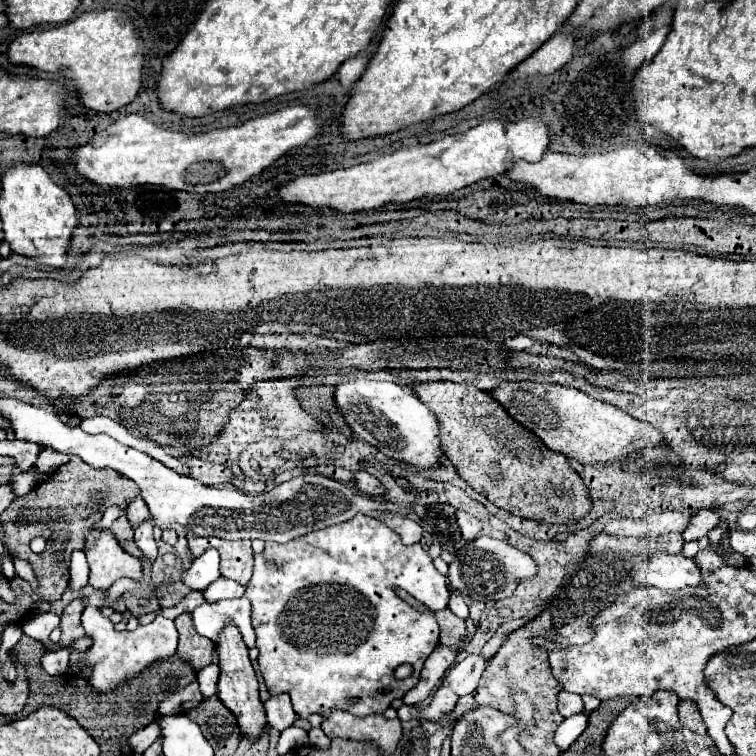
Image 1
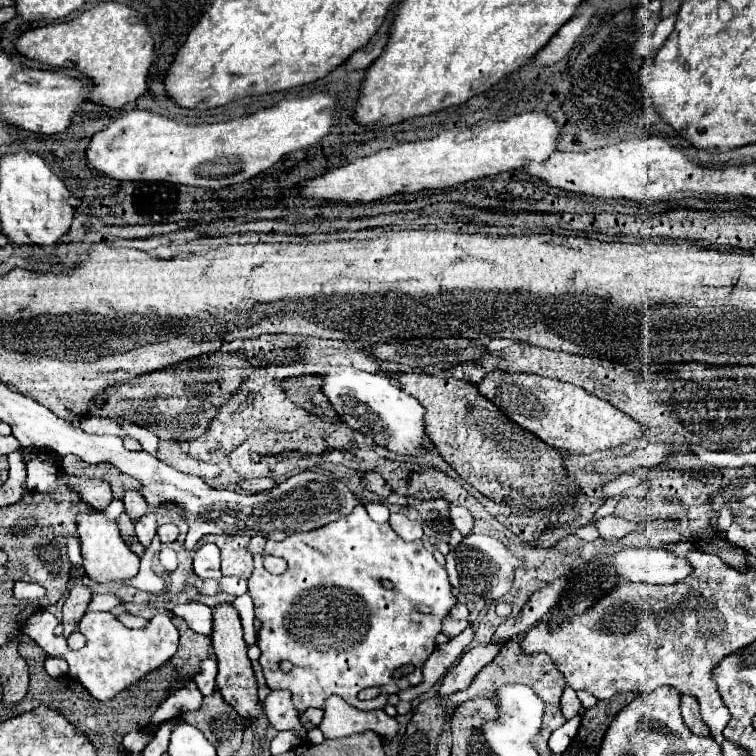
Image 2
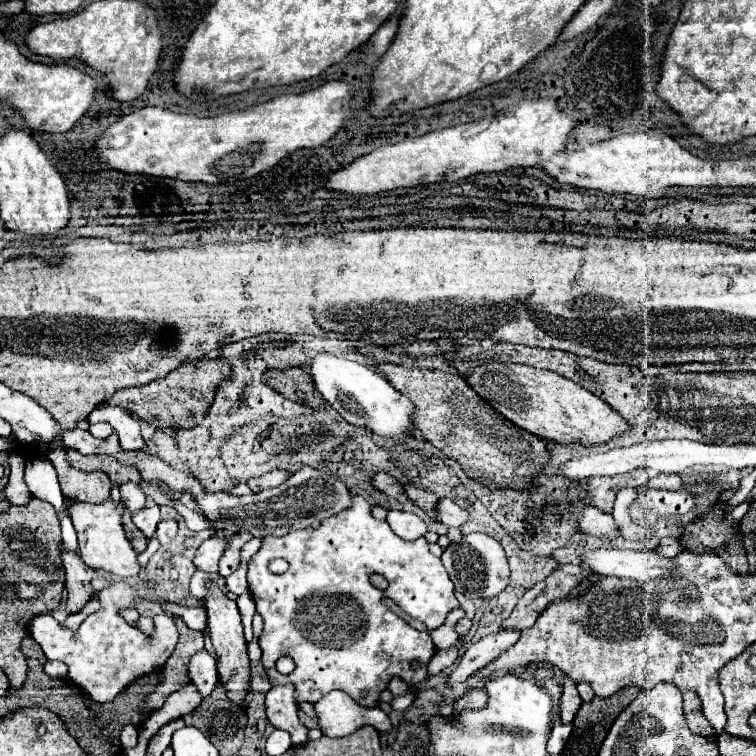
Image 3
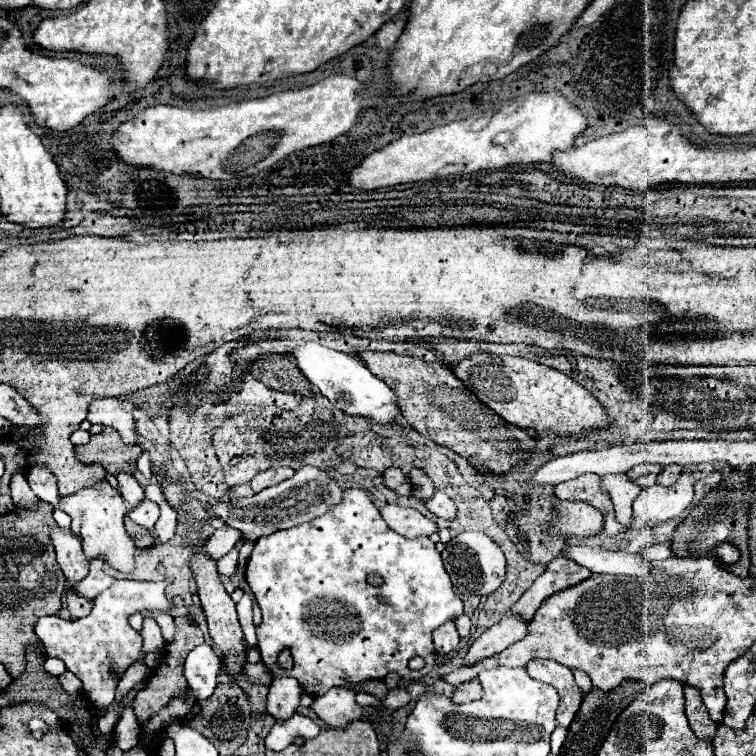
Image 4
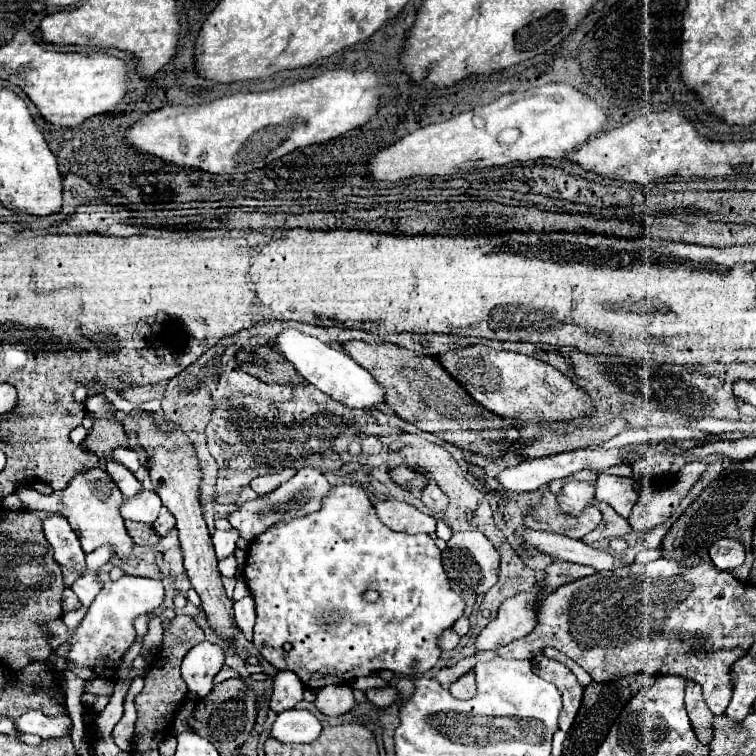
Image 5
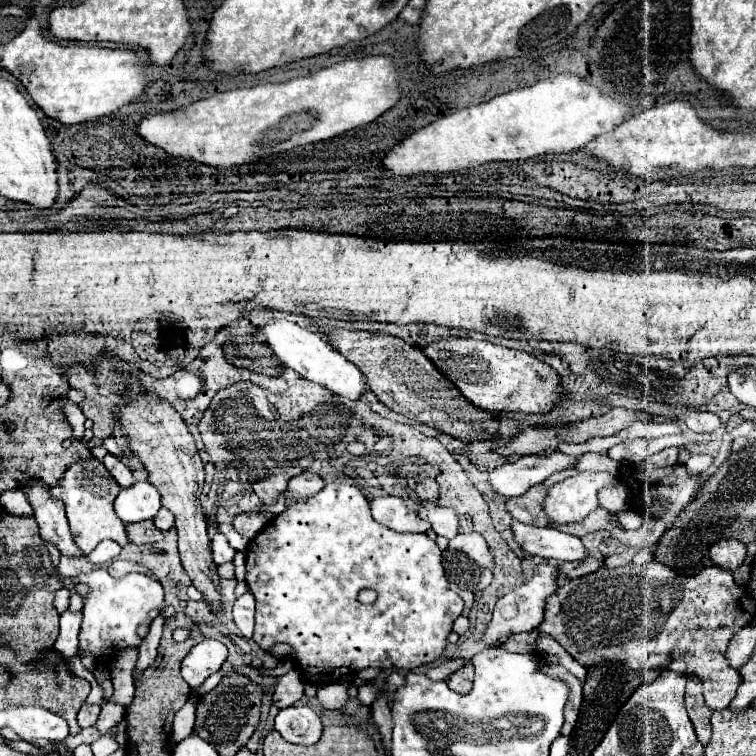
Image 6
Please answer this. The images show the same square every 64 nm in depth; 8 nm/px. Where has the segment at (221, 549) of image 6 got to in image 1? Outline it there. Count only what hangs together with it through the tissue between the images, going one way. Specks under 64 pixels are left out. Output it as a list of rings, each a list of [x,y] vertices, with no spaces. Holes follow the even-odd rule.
[[[208,548],[204,550],[198,558],[194,558],[192,566],[188,572],[184,572],[182,580],[186,586],[190,586],[192,590],[206,590],[208,584],[212,584],[214,580],[220,578],[220,554],[216,548]]]

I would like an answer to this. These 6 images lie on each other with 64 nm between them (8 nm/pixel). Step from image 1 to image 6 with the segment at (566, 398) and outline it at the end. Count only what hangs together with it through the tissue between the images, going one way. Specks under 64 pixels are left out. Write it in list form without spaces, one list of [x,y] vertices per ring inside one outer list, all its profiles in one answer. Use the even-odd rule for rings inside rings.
[[[462,336],[438,338],[422,346],[426,358],[468,398],[474,406],[500,412],[550,412],[560,402],[560,380],[556,372],[528,352]]]

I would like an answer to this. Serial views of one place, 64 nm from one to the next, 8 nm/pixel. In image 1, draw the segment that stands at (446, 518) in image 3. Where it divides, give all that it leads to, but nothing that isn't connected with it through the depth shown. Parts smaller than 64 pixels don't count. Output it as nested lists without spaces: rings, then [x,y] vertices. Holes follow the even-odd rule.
[[[458,510],[458,512],[456,512],[456,520],[458,520],[460,532],[462,532],[462,536],[464,536],[466,540],[474,540],[474,538],[480,534],[480,530],[482,530],[480,520],[476,520],[472,514],[468,514],[468,512],[464,512],[464,510]]]

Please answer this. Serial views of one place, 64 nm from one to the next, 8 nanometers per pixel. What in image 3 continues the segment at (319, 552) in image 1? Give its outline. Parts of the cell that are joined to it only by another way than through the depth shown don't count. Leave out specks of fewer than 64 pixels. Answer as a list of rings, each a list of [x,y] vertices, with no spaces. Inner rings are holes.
[[[352,494],[352,504],[336,516],[324,518],[320,526],[292,530],[284,536],[266,536],[260,550],[248,562],[248,588],[256,602],[256,610],[264,618],[264,630],[258,644],[270,682],[292,682],[296,686],[296,702],[312,704],[330,690],[344,690],[358,704],[376,706],[380,692],[392,676],[400,676],[406,684],[418,684],[428,676],[428,662],[436,652],[430,632],[438,628],[452,610],[460,608],[454,596],[454,584],[440,558],[430,552],[428,540],[418,538],[408,542],[396,536],[388,522],[372,516],[372,504],[360,494]],[[274,558],[288,560],[290,568],[284,574],[272,574],[268,564]],[[374,572],[388,580],[390,586],[386,590],[378,590],[370,584],[370,574]],[[382,598],[390,598],[398,606],[396,612],[386,608]],[[280,656],[290,656],[296,662],[292,674],[284,676],[276,670],[276,660]],[[412,660],[420,662],[418,670],[410,668]]]

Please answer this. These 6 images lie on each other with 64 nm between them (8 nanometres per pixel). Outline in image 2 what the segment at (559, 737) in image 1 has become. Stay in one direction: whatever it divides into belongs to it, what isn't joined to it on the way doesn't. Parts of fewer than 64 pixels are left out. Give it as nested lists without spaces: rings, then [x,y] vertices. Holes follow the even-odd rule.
[[[580,716],[572,718],[572,720],[566,720],[560,728],[556,728],[548,740],[548,748],[552,754],[562,754],[566,750],[566,746],[570,744],[570,740],[576,736],[578,732],[578,726],[580,726]]]

